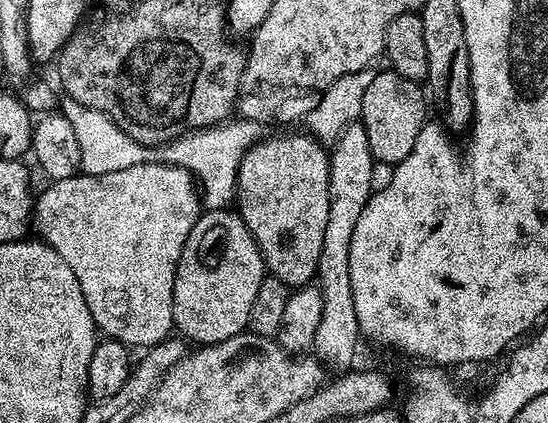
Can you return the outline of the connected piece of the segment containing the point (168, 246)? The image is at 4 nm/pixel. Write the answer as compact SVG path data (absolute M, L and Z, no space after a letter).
M151 159L142 165L128 167L120 171L112 171L104 175L79 175L72 179L60 179L59 181L50 181L47 189L37 194L35 206L36 225L42 228L41 236L46 244L51 245L59 255L76 271L76 279L84 291L84 299L88 303L88 311L92 311L92 319L95 325L107 338L115 341L122 341L125 345L137 347L151 347L165 341L171 336L174 324L174 277L178 274L178 264L180 255L184 251L184 243L192 231L192 227L198 222L199 217L204 212L204 202L200 196L199 186L194 180L194 174L179 165L167 165L161 159Z

